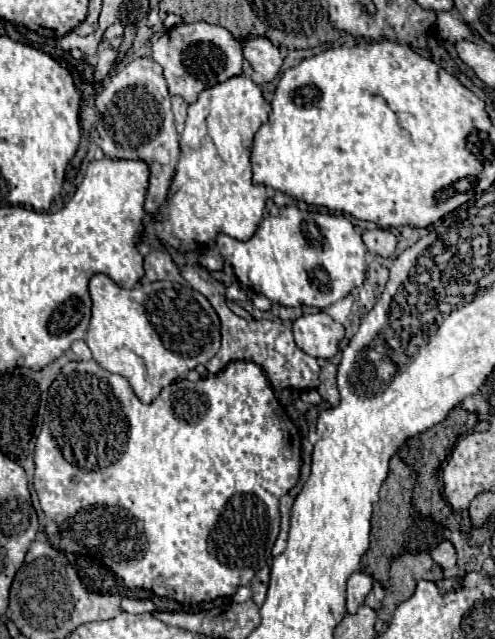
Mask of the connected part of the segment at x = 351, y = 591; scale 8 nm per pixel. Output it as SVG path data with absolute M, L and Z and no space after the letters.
M363 572L351 574L351 578L347 580L347 612L349 614L357 612L365 596L371 592L371 586L373 586L373 578L369 574L363 574Z

